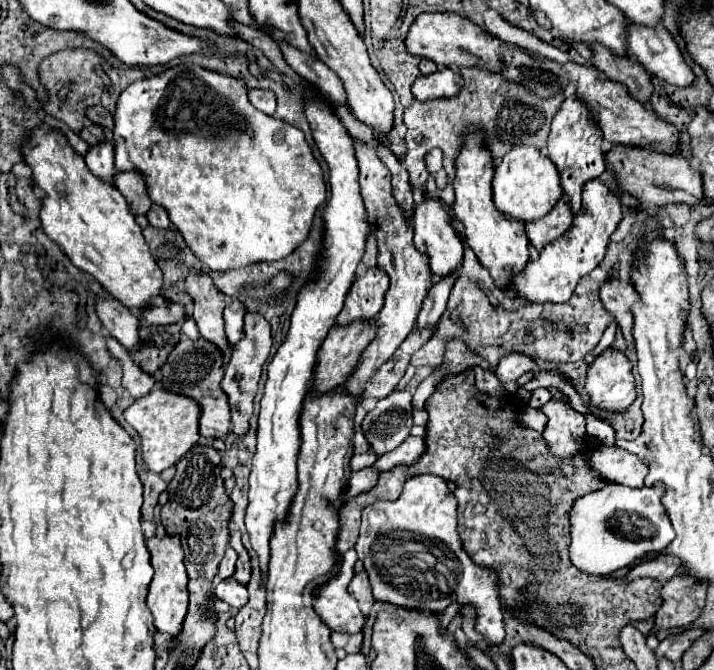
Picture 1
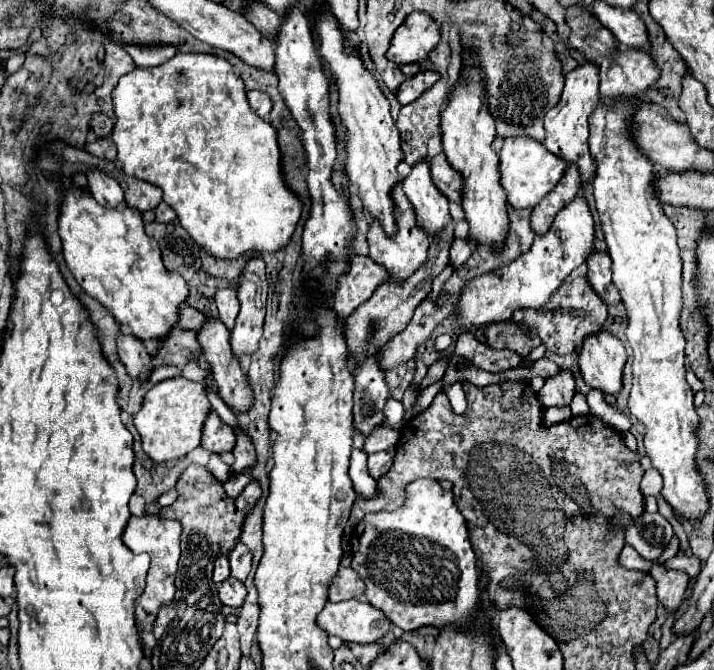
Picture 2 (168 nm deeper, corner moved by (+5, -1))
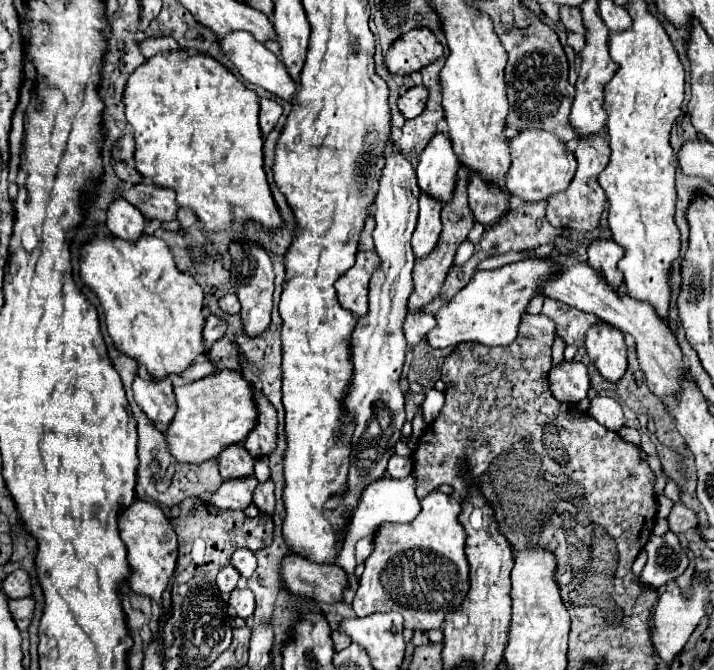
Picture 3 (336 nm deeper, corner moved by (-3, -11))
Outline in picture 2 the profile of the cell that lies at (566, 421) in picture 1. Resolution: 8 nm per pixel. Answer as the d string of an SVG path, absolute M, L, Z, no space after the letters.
M559 370L559 374L545 380L539 390L539 400L545 408L549 406L567 406L575 396L575 378L571 370Z

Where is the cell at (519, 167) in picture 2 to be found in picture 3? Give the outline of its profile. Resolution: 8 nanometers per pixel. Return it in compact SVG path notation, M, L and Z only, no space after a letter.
M519 132L509 142L509 150L511 150L511 168L505 176L505 186L511 196L519 196L523 202L541 202L541 200L547 200L551 194L565 190L571 184L571 178L577 168L575 156L553 134L549 134L549 132Z

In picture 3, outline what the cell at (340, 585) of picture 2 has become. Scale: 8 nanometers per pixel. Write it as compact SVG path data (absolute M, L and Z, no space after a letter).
M287 554L281 564L281 576L293 594L315 598L323 604L337 604L349 588L349 576L339 566L319 566L301 556Z

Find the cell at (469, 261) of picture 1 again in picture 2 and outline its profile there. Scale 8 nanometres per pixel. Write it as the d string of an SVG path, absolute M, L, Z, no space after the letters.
M445 154L431 158L429 164L431 164L431 176L435 186L449 198L450 214L456 221L454 238L468 238L469 226L462 208L461 174L457 174L457 170L449 166Z

